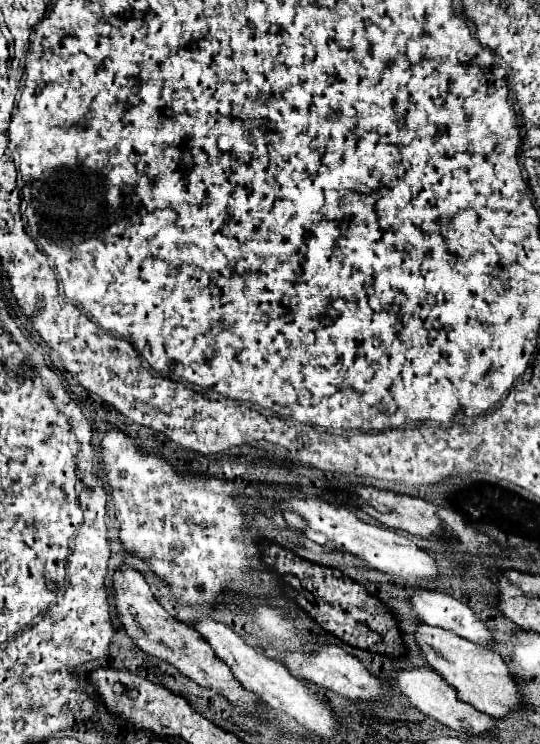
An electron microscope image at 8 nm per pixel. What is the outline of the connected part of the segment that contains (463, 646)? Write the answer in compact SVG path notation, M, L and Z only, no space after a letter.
M423 621L417 623L413 637L417 641L421 655L429 663L429 667L435 669L457 691L457 699L467 701L469 705L473 705L475 709L479 709L491 717L505 717L505 715L509 715L511 709L521 705L523 699L513 683L513 675L509 673L509 669L503 663L499 653L479 647L479 645L455 635L453 631L445 631L441 627L431 627Z

